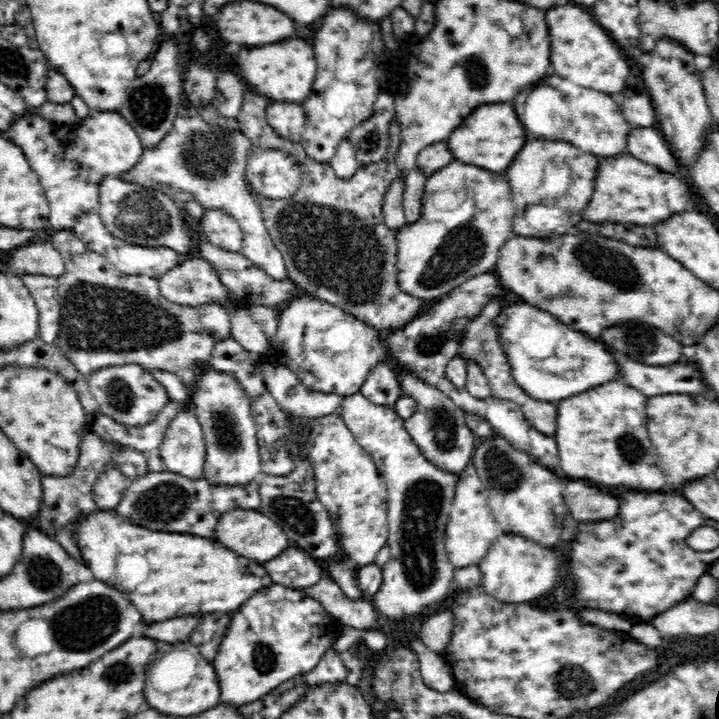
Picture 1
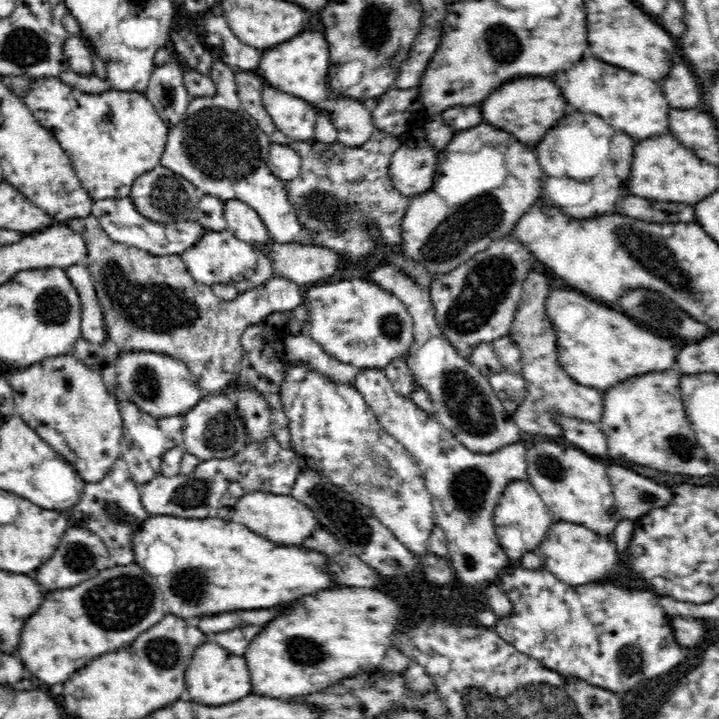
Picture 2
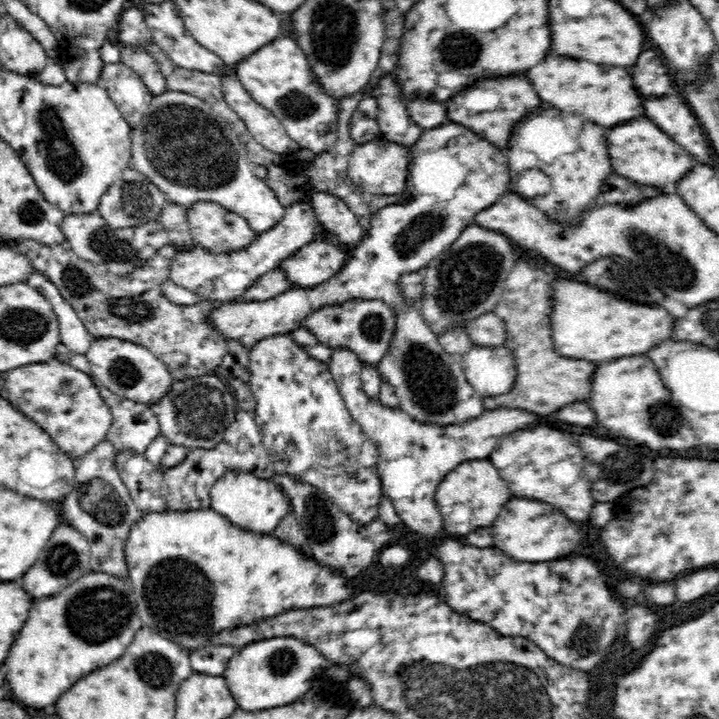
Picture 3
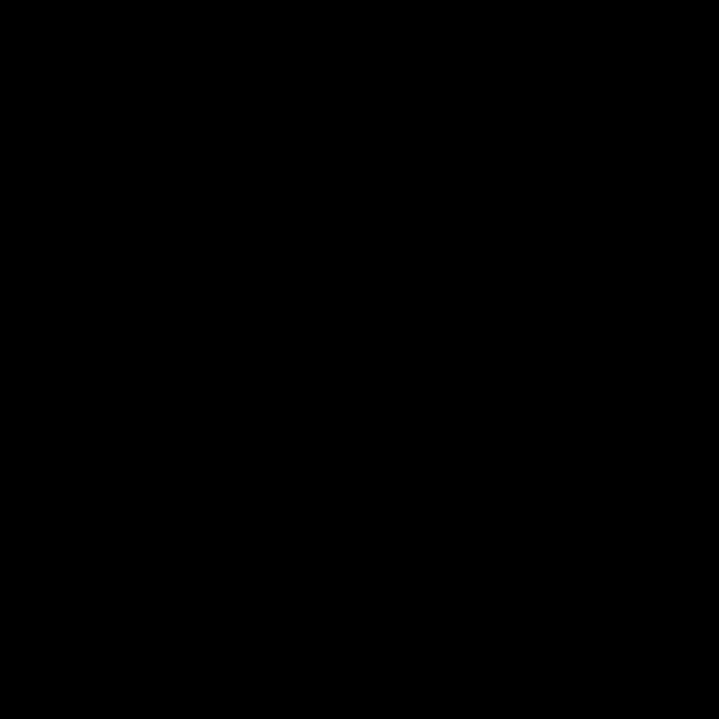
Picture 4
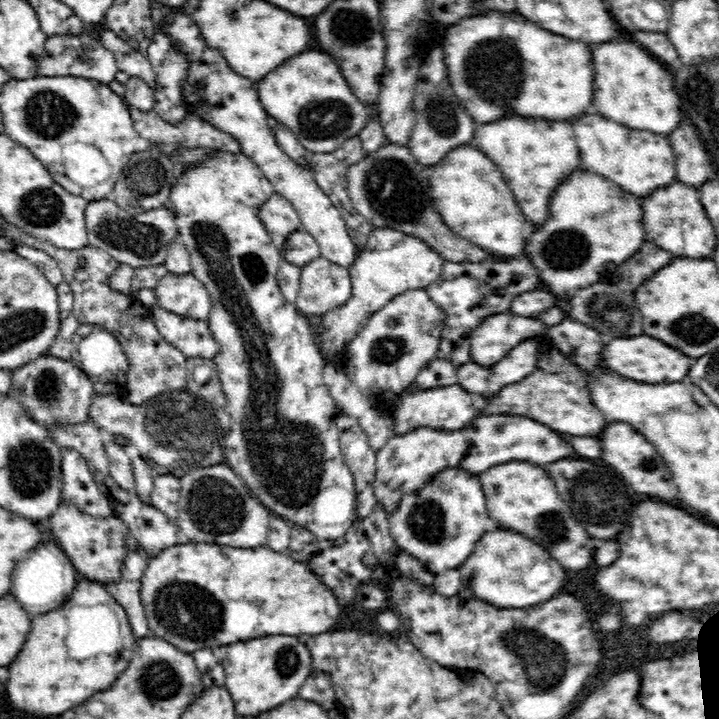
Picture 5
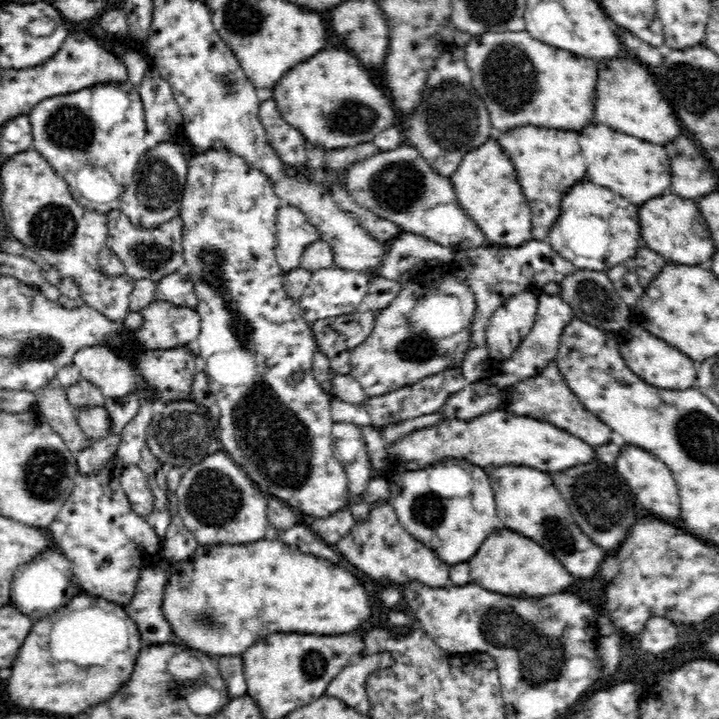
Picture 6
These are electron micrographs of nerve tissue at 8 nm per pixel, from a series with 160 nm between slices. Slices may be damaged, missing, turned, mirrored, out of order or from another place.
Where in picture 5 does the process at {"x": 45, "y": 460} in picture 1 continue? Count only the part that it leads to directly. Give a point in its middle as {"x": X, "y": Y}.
{"x": 53, "y": 391}

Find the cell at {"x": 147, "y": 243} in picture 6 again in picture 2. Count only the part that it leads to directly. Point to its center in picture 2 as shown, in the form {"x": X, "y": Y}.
{"x": 120, "y": 218}

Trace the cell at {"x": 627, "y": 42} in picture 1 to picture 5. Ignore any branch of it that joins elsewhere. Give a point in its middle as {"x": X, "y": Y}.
{"x": 636, "y": 4}

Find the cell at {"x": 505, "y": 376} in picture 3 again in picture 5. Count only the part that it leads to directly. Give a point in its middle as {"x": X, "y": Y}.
{"x": 486, "y": 382}

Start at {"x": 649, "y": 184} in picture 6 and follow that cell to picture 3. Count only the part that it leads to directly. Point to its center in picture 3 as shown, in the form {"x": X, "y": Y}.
{"x": 607, "y": 96}

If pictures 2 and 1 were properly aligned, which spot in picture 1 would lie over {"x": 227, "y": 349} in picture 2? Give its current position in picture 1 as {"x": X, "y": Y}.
{"x": 202, "y": 365}

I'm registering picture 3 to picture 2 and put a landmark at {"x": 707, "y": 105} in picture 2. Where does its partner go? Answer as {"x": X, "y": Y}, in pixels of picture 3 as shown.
{"x": 670, "y": 81}

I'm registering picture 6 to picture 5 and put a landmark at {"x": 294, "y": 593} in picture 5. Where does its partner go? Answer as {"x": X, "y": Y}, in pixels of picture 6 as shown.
{"x": 309, "y": 592}

